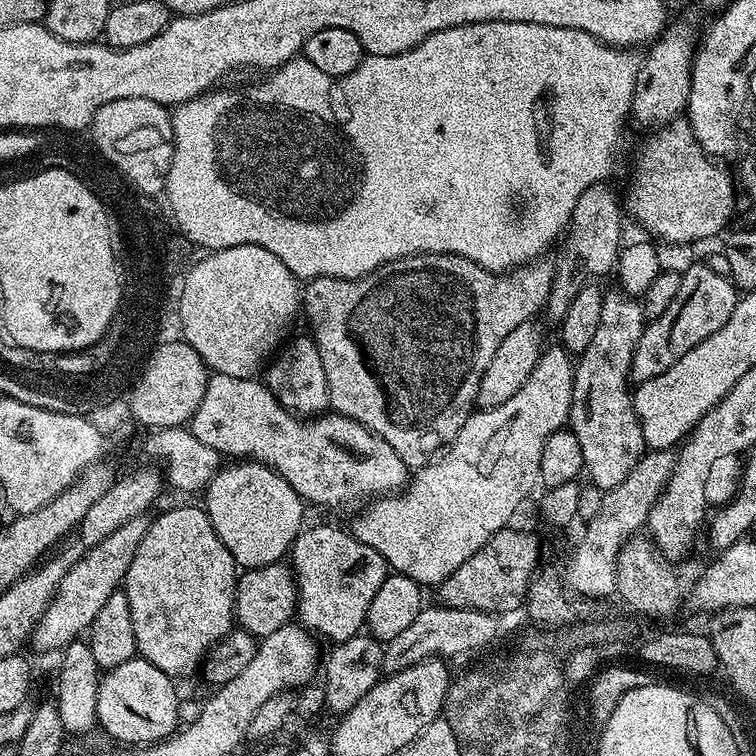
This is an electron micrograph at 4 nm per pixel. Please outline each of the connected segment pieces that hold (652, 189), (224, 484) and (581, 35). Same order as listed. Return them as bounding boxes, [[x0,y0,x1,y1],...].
[[626,119,738,246],[202,459,305,569],[163,20,641,282]]

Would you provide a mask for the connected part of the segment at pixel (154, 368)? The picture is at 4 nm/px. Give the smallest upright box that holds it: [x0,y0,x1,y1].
[135,339,210,429]

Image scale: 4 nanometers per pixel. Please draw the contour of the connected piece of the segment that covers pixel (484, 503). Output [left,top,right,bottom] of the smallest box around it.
[351,346,574,586]

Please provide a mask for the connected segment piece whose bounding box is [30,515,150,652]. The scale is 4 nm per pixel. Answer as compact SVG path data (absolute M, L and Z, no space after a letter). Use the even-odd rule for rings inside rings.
M147 515L130 518L114 534L102 538L96 546L91 548L62 578L58 586L56 596L48 603L48 608L42 614L42 618L32 628L30 637L31 647L36 647L40 652L52 652L63 650L72 643L73 640L83 637L87 633L94 618L98 618L98 610L102 610L106 598L116 592L124 582L126 570L130 570L130 562L134 562L134 554L138 554L138 542L146 534L150 523Z

